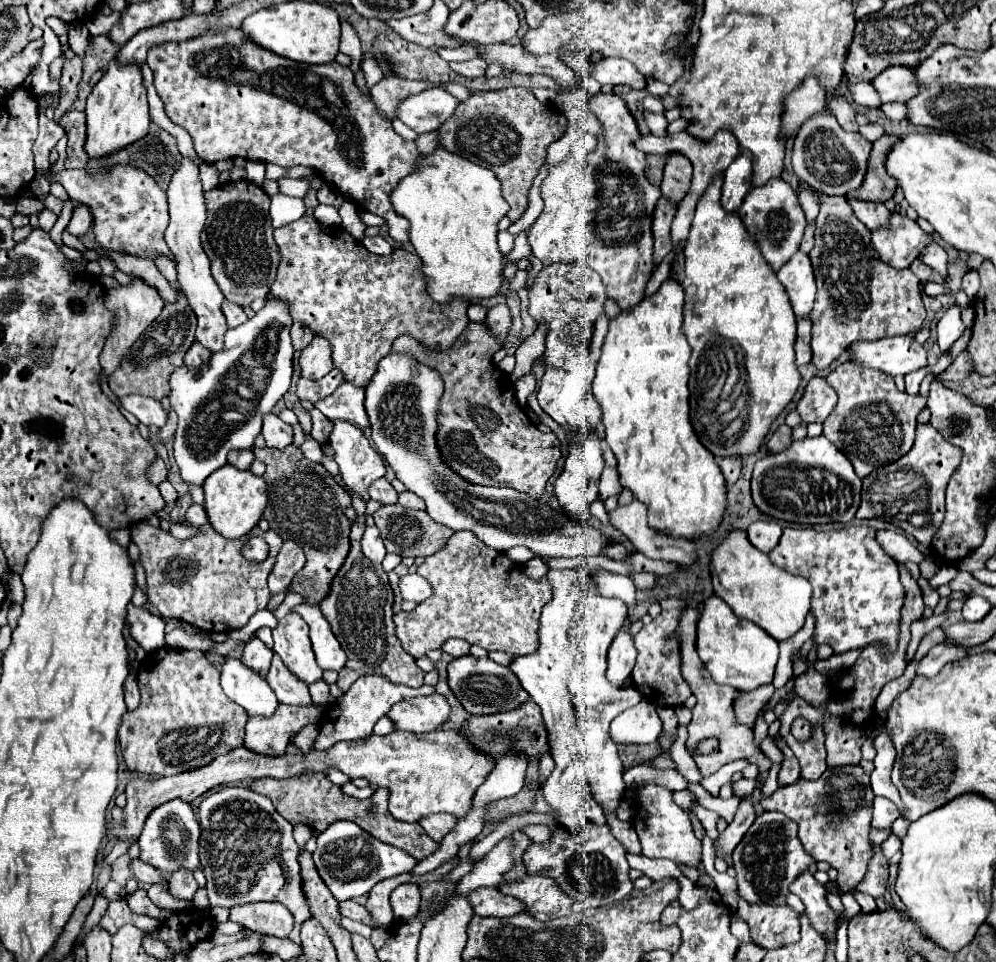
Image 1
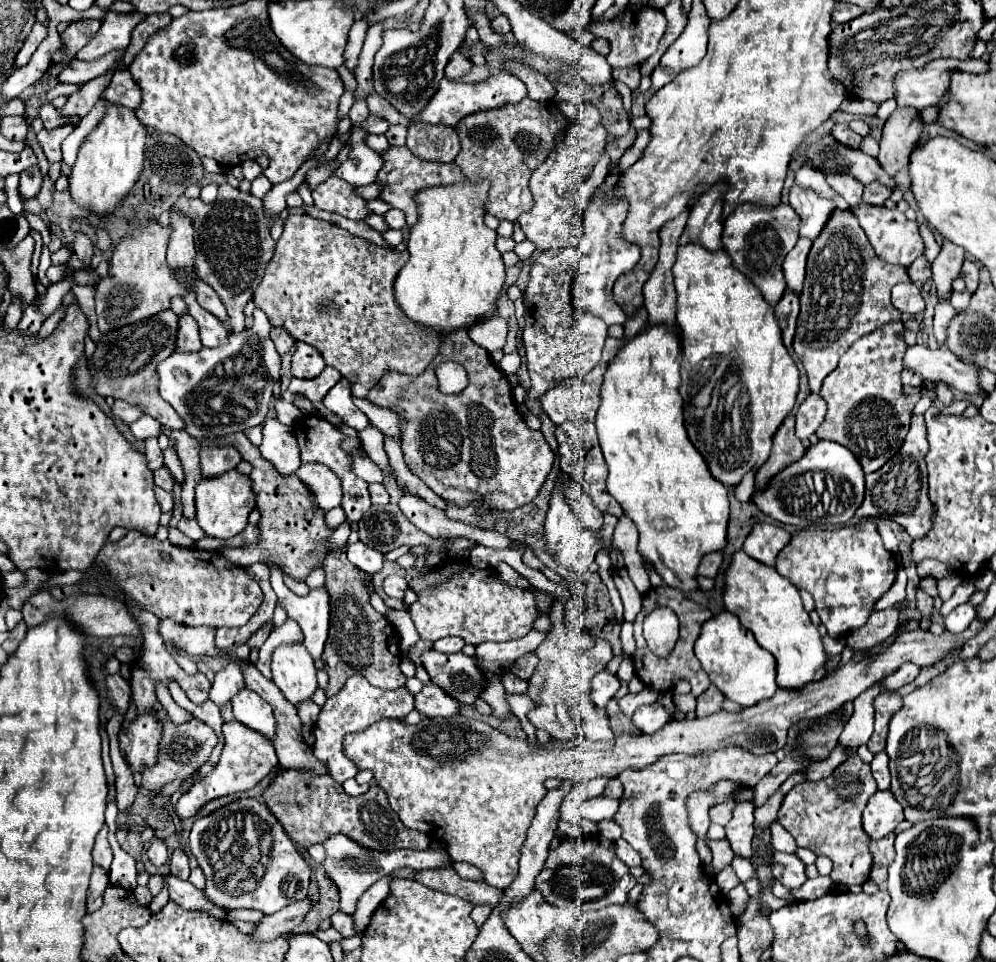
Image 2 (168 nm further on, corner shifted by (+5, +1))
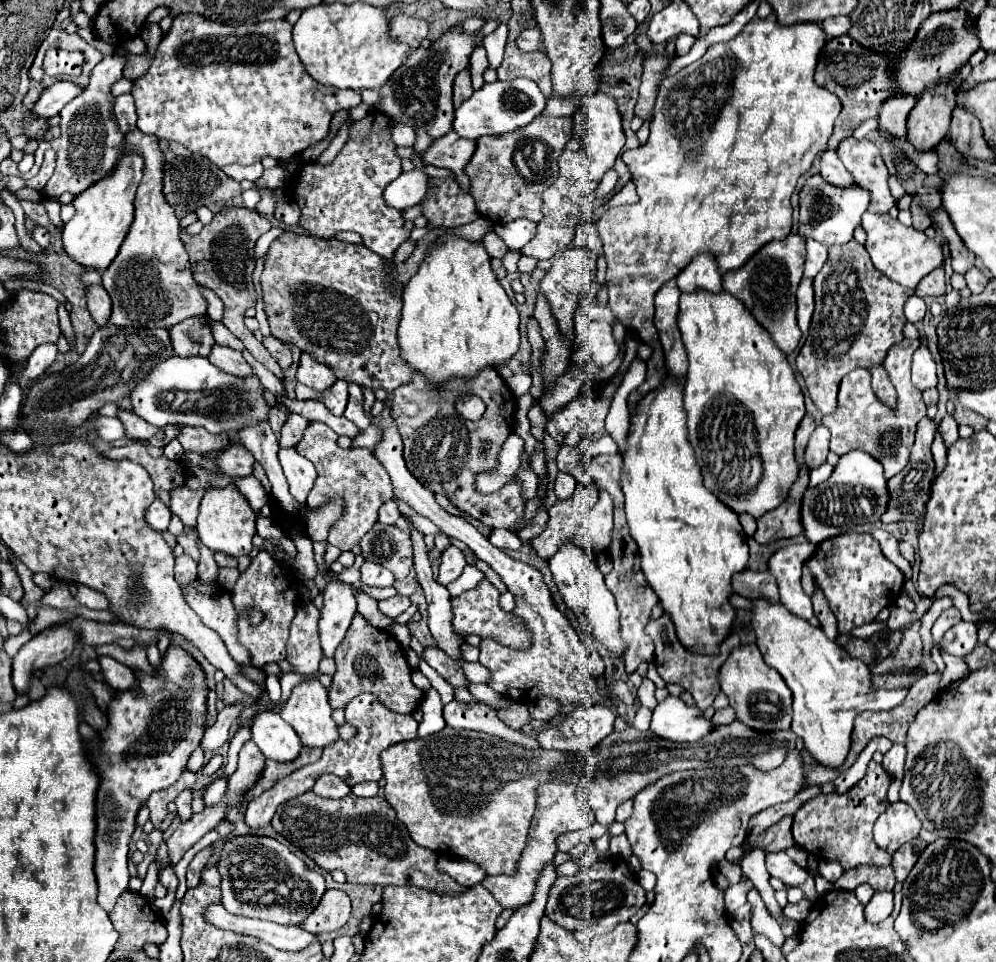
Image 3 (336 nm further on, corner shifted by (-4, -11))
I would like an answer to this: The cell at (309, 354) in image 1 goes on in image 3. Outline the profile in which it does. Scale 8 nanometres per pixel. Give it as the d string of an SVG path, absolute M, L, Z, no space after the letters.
M302 353L296 379L298 379L298 383L308 385L308 387L312 387L316 391L324 391L336 381L336 375L328 367L316 363L308 353Z

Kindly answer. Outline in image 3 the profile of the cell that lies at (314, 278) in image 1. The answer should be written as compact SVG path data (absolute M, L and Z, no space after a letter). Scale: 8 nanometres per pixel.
M286 231L272 241L260 277L272 335L282 343L296 345L336 375L348 375L348 383L370 391L396 391L416 371L400 357L398 321L402 297L392 293L398 283L404 287L418 271L428 247L432 243L422 243L408 261L390 265L364 245Z

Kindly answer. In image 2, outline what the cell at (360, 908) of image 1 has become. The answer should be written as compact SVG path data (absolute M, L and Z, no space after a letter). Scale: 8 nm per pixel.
M337 911L331 915L331 927L335 927L343 937L351 937L353 935L353 917Z

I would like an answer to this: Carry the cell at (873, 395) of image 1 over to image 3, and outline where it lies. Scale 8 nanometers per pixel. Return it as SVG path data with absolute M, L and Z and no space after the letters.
M900 341L892 345L886 353L884 359L884 369L896 389L896 407L890 409L881 403L872 391L872 375L868 369L858 367L852 373L848 373L842 383L840 383L840 393L838 393L838 405L832 415L824 415L822 423L830 429L832 441L830 441L830 451L836 455L844 455L846 451L860 449L874 459L878 459L884 467L884 477L890 479L896 473L900 473L908 459L910 459L910 449L914 445L914 433L916 425L922 417L926 417L926 403L923 401L922 393L912 387L910 383L910 361L912 353L920 347L920 341Z

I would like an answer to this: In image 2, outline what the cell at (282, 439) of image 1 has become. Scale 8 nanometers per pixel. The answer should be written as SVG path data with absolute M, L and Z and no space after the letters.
M267 419L263 423L263 443L259 451L267 461L275 465L283 477L293 475L301 465L299 447L291 427L279 423L277 419Z

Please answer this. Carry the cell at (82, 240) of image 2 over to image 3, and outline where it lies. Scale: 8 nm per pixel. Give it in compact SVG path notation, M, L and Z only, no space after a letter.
M90 285L86 289L86 301L88 301L88 311L94 317L94 321L102 327L110 319L110 295L102 285Z

